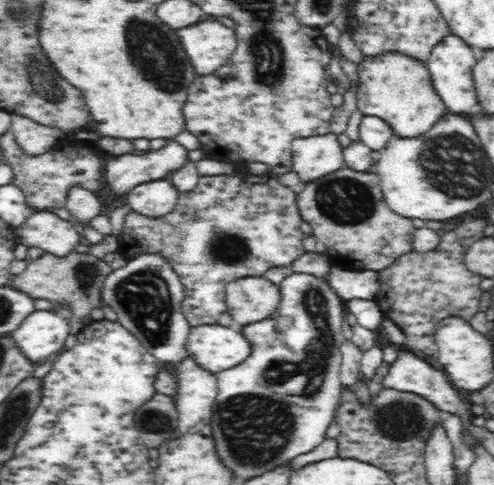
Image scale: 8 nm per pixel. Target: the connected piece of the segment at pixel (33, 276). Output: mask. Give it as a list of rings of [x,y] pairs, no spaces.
[[[43,252],[40,257],[36,259],[27,259],[26,268],[17,275],[12,275],[8,284],[12,287],[22,291],[34,298],[46,298],[53,303],[67,304],[75,318],[83,321],[90,319],[90,314],[94,308],[102,307],[101,302],[101,288],[104,282],[104,277],[109,272],[112,272],[112,266],[103,259],[99,259],[95,255],[82,252],[70,252],[68,256],[56,257],[53,254]]]

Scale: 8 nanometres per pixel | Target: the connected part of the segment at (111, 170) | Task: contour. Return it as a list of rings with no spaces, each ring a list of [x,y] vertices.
[[[175,141],[169,142],[165,147],[155,151],[132,152],[122,155],[110,156],[108,164],[105,166],[105,182],[108,189],[119,197],[126,197],[128,192],[135,186],[151,181],[168,177],[177,168],[187,162],[187,149]]]

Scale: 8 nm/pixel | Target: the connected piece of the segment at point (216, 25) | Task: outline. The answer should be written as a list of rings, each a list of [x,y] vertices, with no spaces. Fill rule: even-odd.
[[[215,20],[179,28],[178,38],[198,76],[212,75],[220,70],[229,62],[238,44],[234,29]]]

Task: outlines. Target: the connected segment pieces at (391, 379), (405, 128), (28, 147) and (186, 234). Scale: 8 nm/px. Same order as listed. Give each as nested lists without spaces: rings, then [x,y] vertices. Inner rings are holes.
[[[397,346],[396,359],[389,363],[388,374],[383,380],[382,388],[398,389],[410,393],[418,393],[418,396],[426,397],[430,404],[434,404],[439,412],[449,414],[457,412],[461,415],[462,422],[470,420],[471,409],[466,402],[462,402],[458,390],[447,380],[446,373],[418,356],[410,349],[404,346]]]
[[[386,52],[374,57],[363,55],[361,61],[355,65],[359,86],[356,86],[353,101],[364,115],[380,117],[386,121],[395,136],[420,137],[430,130],[432,125],[440,121],[444,113],[448,112],[432,86],[427,65],[422,61],[415,60],[414,57],[403,56],[400,52]]]
[[[11,115],[10,134],[16,138],[17,145],[28,155],[42,155],[65,135],[57,127],[44,126],[26,118],[25,115]]]
[[[266,171],[261,174],[251,174],[251,176],[226,176],[220,175],[202,175],[197,182],[196,186],[192,187],[192,190],[180,192],[179,199],[176,206],[165,215],[160,218],[151,218],[151,216],[142,215],[138,211],[130,211],[124,216],[124,226],[121,233],[118,236],[117,242],[119,252],[126,260],[132,259],[134,256],[143,253],[160,254],[170,265],[170,268],[176,275],[180,275],[181,283],[185,286],[185,298],[181,302],[182,312],[189,321],[189,325],[193,328],[200,325],[218,325],[231,327],[236,331],[241,331],[241,326],[235,324],[231,318],[231,314],[227,312],[227,306],[225,303],[225,286],[229,282],[237,281],[244,277],[262,277],[270,268],[274,266],[282,266],[282,268],[288,268],[290,264],[296,260],[304,249],[302,242],[304,242],[305,234],[300,229],[300,225],[304,222],[299,215],[296,199],[296,193],[290,189],[290,186],[284,185],[280,182],[280,177],[272,172]]]

